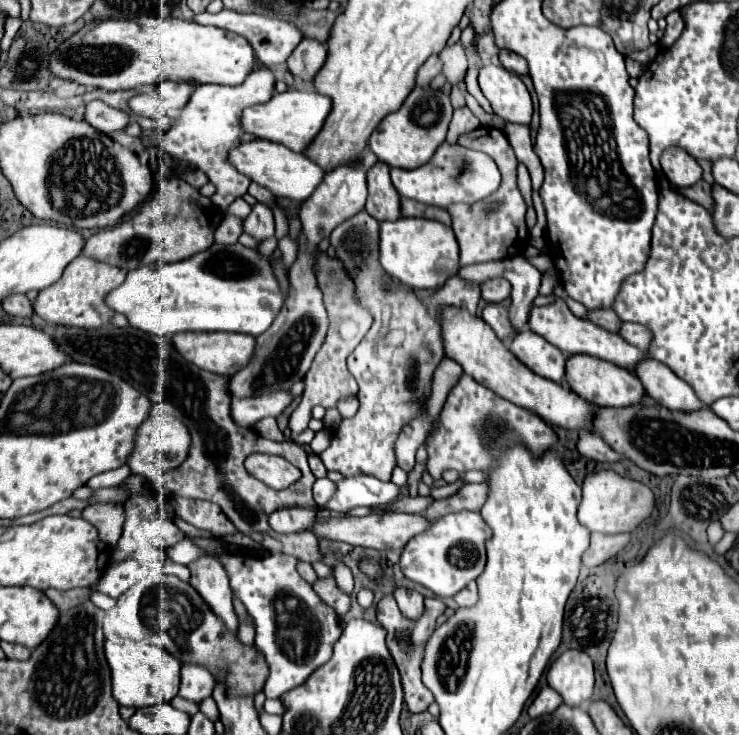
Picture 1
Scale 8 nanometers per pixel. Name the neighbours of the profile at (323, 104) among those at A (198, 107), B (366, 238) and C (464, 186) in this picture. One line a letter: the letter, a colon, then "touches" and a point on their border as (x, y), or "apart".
A: touches (248, 107)
B: apart
C: apart

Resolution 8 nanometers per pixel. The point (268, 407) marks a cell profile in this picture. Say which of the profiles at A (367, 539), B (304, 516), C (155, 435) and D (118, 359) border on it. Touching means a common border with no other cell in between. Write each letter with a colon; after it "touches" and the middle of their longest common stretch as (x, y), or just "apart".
A: apart
B: apart
C: apart
D: touches (233, 418)

